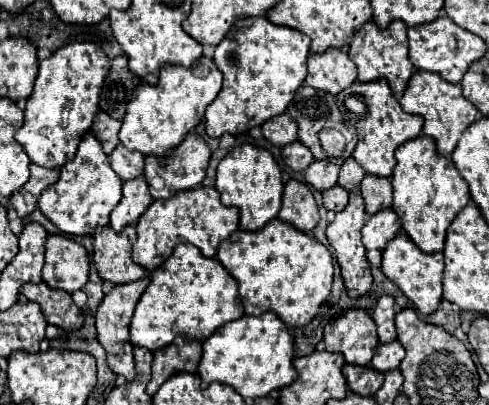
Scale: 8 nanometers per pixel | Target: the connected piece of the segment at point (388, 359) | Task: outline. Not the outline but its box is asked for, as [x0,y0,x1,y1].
[370,341,404,373]

